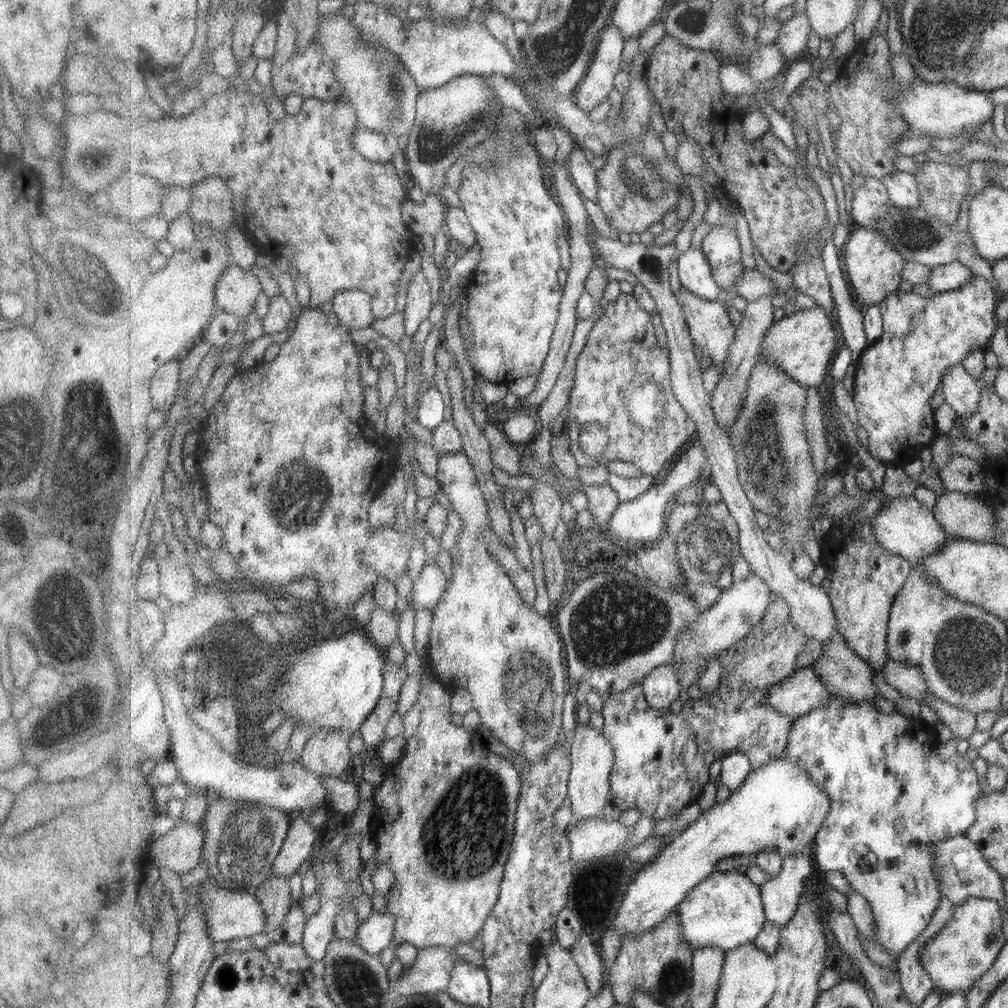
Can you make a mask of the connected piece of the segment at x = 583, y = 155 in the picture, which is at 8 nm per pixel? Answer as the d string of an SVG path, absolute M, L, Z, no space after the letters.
M583 147L573 148L571 156L567 160L568 174L573 177L573 184L587 199L596 202L599 196L599 179L597 179L597 168L593 167L593 162L587 158L587 152L583 152Z

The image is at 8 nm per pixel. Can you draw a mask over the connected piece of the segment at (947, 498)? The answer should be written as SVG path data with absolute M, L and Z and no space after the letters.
M946 492L939 497L934 514L951 539L968 539L989 545L999 517L982 498L963 492Z

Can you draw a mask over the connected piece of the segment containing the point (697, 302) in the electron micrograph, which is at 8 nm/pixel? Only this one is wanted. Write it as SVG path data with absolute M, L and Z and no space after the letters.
M681 286L679 292L676 292L676 295L677 299L679 299L679 304L683 306L683 311L685 311L689 332L693 337L694 344L702 348L704 356L709 357L713 364L723 369L723 364L727 362L731 346L735 342L735 336L738 335L736 324L733 323L730 311L725 307L725 302L721 300L708 301L683 286Z

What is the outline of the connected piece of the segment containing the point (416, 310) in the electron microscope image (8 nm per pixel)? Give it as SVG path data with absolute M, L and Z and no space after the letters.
M419 271L411 277L407 288L405 313L406 335L410 338L415 336L419 327L431 314L433 308L433 292L425 278L425 274Z

